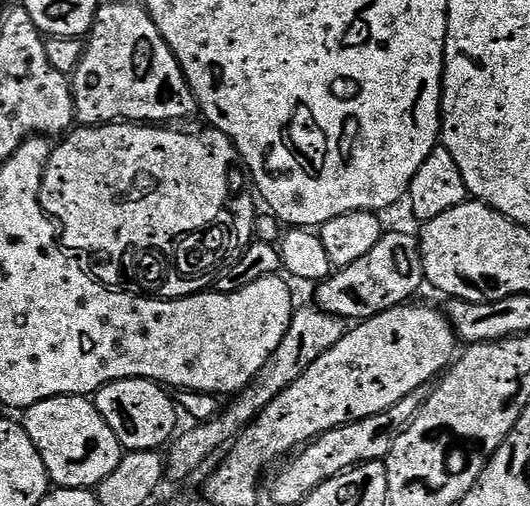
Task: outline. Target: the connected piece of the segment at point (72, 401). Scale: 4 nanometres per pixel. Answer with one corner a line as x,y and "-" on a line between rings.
64,394
61,398
43,400
24,411
23,425
27,436
31,436
31,444
39,448
39,456
43,456
43,464
47,464
49,481
53,486
95,488
104,478
111,476
115,468
119,468
123,457
121,441
117,439
115,432
111,432
111,428
107,428
107,420
99,416
96,405
88,397

